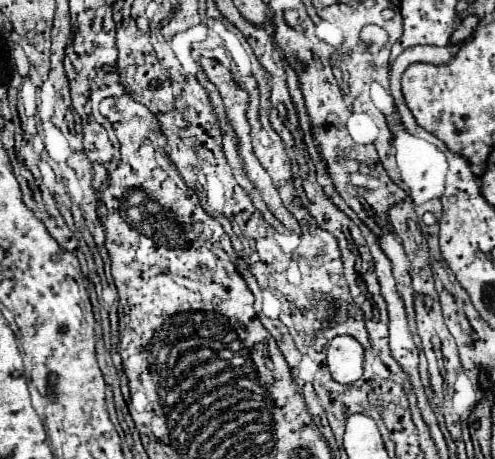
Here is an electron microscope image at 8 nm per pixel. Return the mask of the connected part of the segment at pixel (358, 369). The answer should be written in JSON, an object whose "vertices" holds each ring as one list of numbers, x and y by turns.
{"vertices":[[336,336,328,346,328,368,336,382,356,382,364,372,362,344,352,336]]}

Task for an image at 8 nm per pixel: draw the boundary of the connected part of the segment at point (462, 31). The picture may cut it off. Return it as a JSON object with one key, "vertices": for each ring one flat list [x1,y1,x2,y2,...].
{"vertices":[[466,16,464,20,462,20,462,24,460,24,460,28,452,34,452,38,450,38,450,42,452,44,460,44,460,42,464,42,464,40,468,40,470,36,472,36,472,32,474,32,474,28,478,26,478,18,476,16]]}

